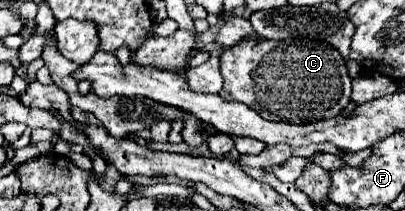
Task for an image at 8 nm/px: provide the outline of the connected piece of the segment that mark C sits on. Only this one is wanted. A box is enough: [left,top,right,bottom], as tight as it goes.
[219,38,351,124]

